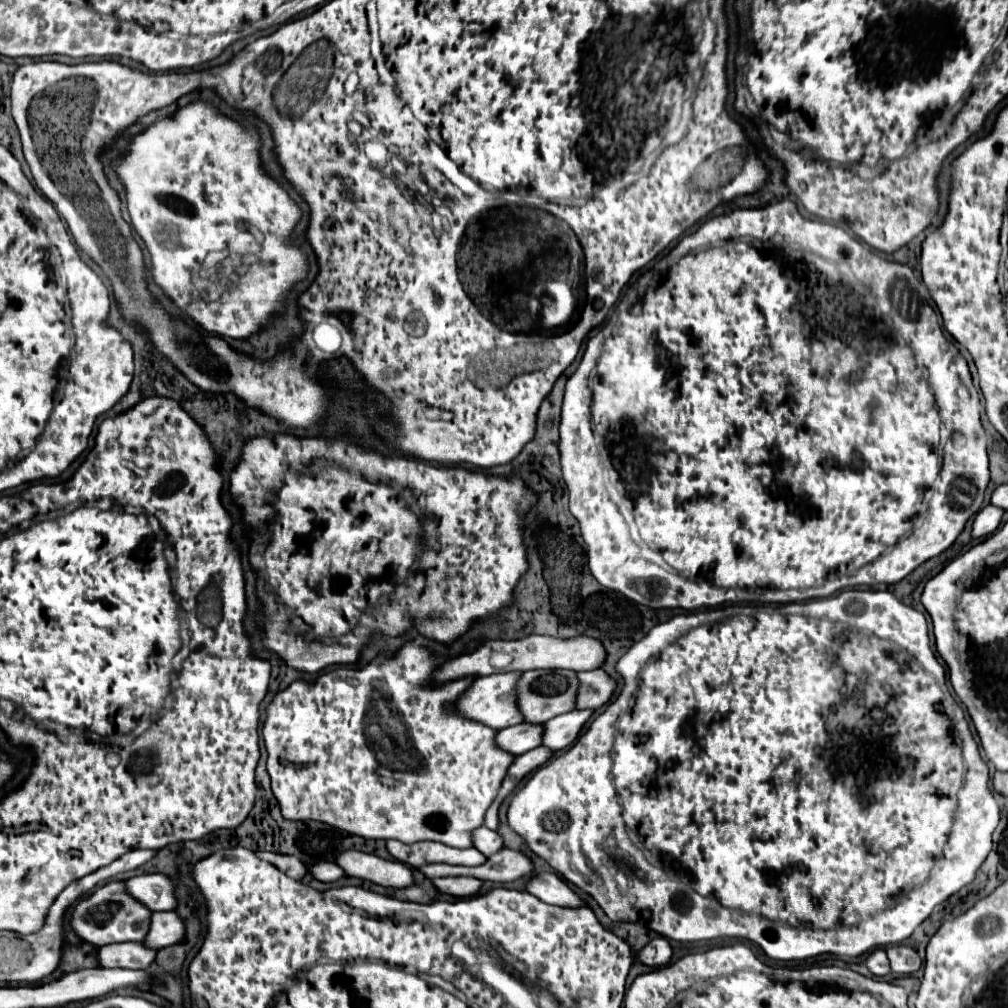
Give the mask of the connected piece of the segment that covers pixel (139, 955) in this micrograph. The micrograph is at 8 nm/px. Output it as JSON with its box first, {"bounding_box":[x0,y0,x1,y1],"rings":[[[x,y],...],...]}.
{"bounding_box":[96,942,156,970],"rings":[[[124,942],[124,944],[108,944],[96,950],[96,960],[100,968],[128,968],[128,970],[144,970],[154,960],[156,950],[144,948],[140,942]]]}

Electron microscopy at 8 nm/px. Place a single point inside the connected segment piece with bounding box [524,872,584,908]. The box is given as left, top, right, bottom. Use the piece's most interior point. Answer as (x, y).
(547, 886)

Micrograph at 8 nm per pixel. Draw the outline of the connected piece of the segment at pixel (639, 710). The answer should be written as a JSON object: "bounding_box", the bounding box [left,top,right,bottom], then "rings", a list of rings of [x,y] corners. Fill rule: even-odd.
{"bounding_box":[506,590,1000,960],"rings":[[[844,590],[824,600],[810,600],[810,602],[800,602],[800,604],[752,605],[752,614],[748,616],[742,612],[728,614],[728,618],[724,616],[726,616],[726,608],[720,608],[718,612],[706,610],[706,612],[696,612],[696,614],[680,614],[680,616],[670,618],[668,622],[656,624],[646,634],[646,638],[636,642],[616,664],[616,672],[624,680],[624,686],[618,698],[610,702],[600,716],[596,716],[596,720],[574,742],[570,750],[566,750],[564,754],[558,754],[556,758],[552,758],[552,762],[540,766],[524,784],[524,788],[512,796],[508,804],[508,812],[506,812],[508,826],[526,840],[526,844],[536,856],[546,860],[554,870],[558,870],[568,882],[578,886],[582,892],[590,894],[610,920],[642,922],[642,912],[648,910],[650,920],[644,920],[646,928],[650,928],[652,932],[668,940],[696,942],[696,940],[714,940],[714,938],[742,938],[742,940],[756,942],[764,950],[764,954],[772,960],[804,960],[818,954],[856,958],[868,952],[870,948],[880,948],[880,946],[906,940],[932,914],[934,906],[938,906],[948,896],[956,894],[960,888],[964,888],[966,884],[974,880],[980,864],[986,860],[988,852],[992,850],[992,832],[1000,820],[998,802],[988,788],[988,778],[990,778],[988,766],[980,758],[978,744],[974,742],[968,730],[963,708],[948,688],[944,666],[936,660],[930,648],[924,614],[896,600],[896,596],[890,590]],[[652,654],[656,656],[648,660],[648,656]],[[620,792],[628,792],[628,800],[640,800],[640,804],[648,804],[648,814],[644,814],[646,816],[644,824],[636,828],[638,834],[644,838],[644,848],[660,850],[674,856],[684,868],[690,870],[694,878],[692,884],[674,880],[668,870],[662,870],[664,876],[654,876],[656,870],[648,860],[650,864],[644,862],[644,876],[636,878],[636,886],[628,886],[629,879],[623,872],[623,870],[632,870],[628,866],[628,854],[641,849],[642,856],[646,858],[648,852],[642,846],[638,846],[638,840],[632,842],[632,838],[628,836],[626,822],[622,818],[622,806],[618,804]],[[582,820],[588,820],[588,826],[576,826]],[[694,890],[704,896],[714,896],[718,902],[710,902],[710,898],[702,898]]]}

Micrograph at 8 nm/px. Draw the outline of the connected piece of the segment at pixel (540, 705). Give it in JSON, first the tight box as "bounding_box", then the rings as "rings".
{"bounding_box":[516,670,576,724],"rings":[[[530,670],[524,672],[516,684],[516,704],[526,724],[544,724],[546,720],[574,710],[576,700],[576,672],[572,670]]]}

